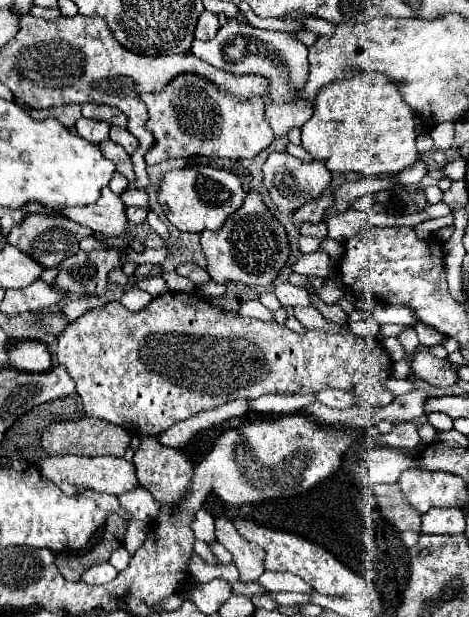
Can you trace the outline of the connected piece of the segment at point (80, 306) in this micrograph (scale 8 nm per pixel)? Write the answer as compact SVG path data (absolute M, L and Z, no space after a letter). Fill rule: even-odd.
M83 296L83 298L71 298L65 302L63 306L63 312L67 316L69 322L77 320L79 316L83 316L85 312L89 310L97 310L101 306L105 306L109 300L107 298L101 298L101 296Z

